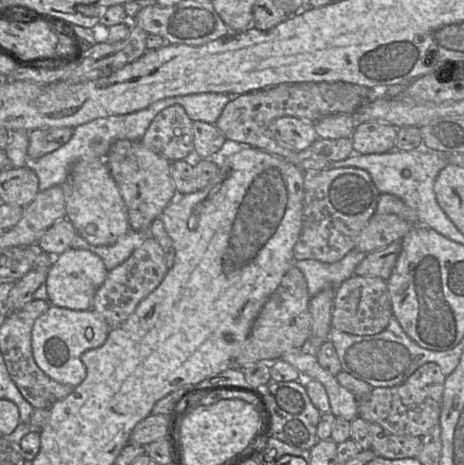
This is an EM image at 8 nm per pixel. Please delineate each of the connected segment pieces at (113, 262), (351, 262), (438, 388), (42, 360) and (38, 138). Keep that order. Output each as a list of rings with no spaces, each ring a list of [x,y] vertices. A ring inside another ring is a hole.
[[[129,229],[124,236],[120,237],[111,246],[93,246],[77,233],[71,247],[93,252],[103,260],[106,269],[111,271],[126,261],[142,245],[143,241],[148,237],[148,234],[149,231]]]
[[[353,249],[334,263],[306,259],[294,260],[293,265],[303,273],[311,298],[323,289],[336,289],[343,281],[353,276],[356,266],[366,255],[366,253]]]
[[[433,362],[419,367],[403,384],[394,387],[373,388],[366,397],[358,399],[358,417],[381,426],[398,436],[423,437],[440,424],[442,396],[446,376]]]
[[[51,305],[34,323],[32,329],[33,358],[39,368],[51,379],[71,387],[76,387],[86,378],[86,367],[81,360],[82,353],[102,346],[105,343],[110,330],[106,320],[93,309],[79,311]],[[88,327],[91,327],[93,330],[93,338],[91,340],[87,340],[85,336],[85,331]]]
[[[49,127],[28,132],[29,145],[27,155],[30,161],[36,161],[65,145],[72,137],[74,128]]]

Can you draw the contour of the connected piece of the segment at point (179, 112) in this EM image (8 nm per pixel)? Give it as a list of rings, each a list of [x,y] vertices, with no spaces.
[[[179,105],[158,113],[140,142],[169,161],[194,158],[193,121]]]

